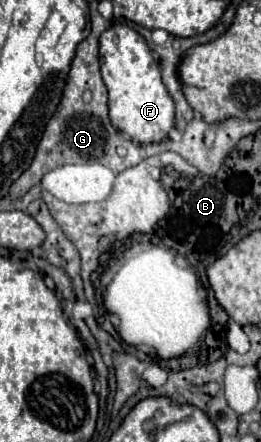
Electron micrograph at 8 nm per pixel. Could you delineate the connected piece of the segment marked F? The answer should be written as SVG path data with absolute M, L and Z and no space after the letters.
M125 23L111 25L99 37L101 75L109 91L109 119L141 145L161 143L175 129L175 103L161 79L161 71L151 67L153 55L143 35Z

